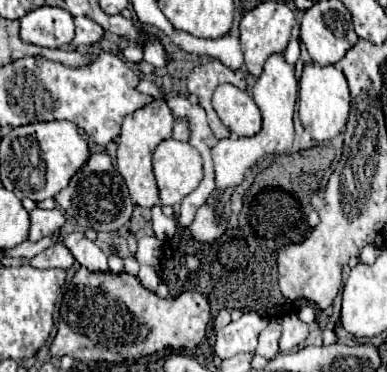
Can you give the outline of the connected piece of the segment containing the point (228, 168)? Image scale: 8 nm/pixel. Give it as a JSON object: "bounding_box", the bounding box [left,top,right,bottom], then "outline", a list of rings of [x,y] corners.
{"bounding_box":[211,54,297,188],"outline":[[[271,54],[269,60],[263,66],[261,76],[257,78],[253,86],[253,100],[257,102],[261,114],[263,114],[263,128],[251,138],[245,140],[233,140],[233,138],[223,138],[219,140],[211,152],[213,152],[213,162],[215,162],[215,182],[217,188],[231,188],[239,186],[243,178],[249,174],[249,170],[265,156],[271,154],[285,154],[289,152],[293,144],[293,112],[295,112],[295,102],[297,102],[297,78],[295,78],[295,68],[285,62],[285,54]]]}

